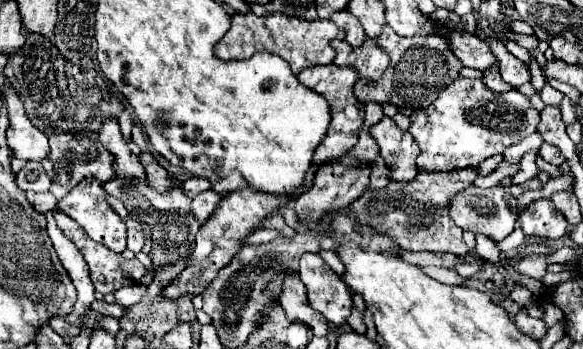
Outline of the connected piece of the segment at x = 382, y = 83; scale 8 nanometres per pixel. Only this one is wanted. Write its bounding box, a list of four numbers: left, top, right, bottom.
[354,28,462,108]

